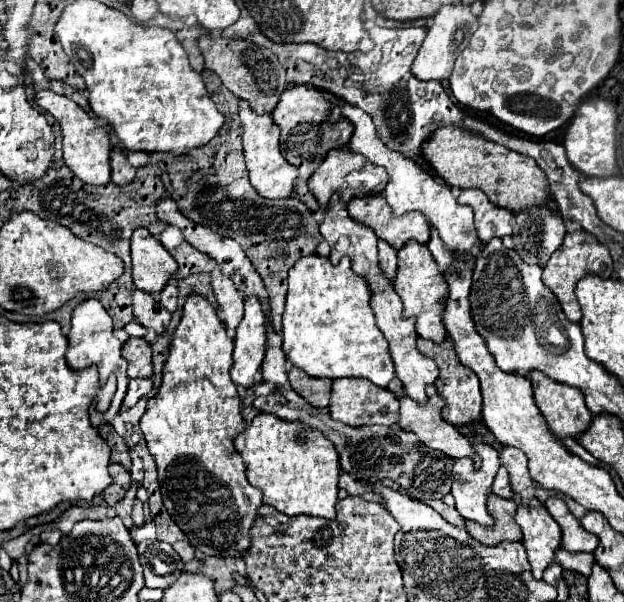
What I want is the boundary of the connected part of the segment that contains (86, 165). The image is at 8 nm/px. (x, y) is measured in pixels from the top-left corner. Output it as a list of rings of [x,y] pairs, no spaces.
[[[38,91],[36,103],[42,111],[50,113],[60,125],[64,135],[64,163],[74,171],[74,175],[88,185],[108,185],[110,183],[110,137],[106,127],[96,119],[90,117],[82,107],[70,101],[64,95],[56,95],[54,91]]]

